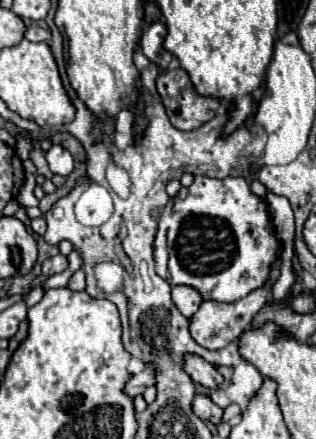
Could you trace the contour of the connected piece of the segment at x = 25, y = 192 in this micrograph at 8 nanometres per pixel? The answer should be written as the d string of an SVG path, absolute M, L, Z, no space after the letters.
M33 174L25 176L24 183L17 195L18 202L25 207L39 206L39 200L34 196L34 188L37 184L36 178Z

